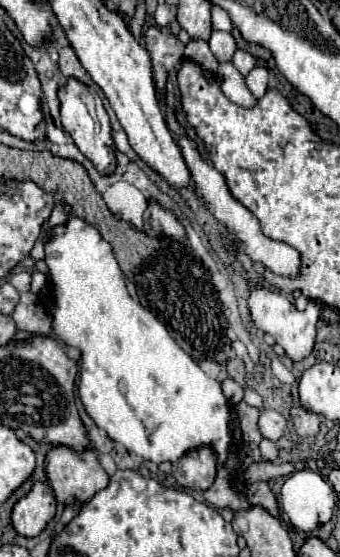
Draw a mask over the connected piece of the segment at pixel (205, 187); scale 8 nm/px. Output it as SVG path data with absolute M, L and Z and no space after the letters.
M166 108L166 122L168 122L168 128L170 128L170 130L176 134L176 138L178 138L178 144L180 144L180 148L182 148L184 160L186 160L190 172L192 172L192 180L194 180L194 186L196 186L196 194L204 200L204 204L206 204L208 210L214 214L214 218L216 218L218 222L222 222L222 224L228 228L228 232L236 236L238 242L242 242L244 252L246 252L254 262L262 262L264 266L268 266L268 268L270 268L272 272L276 272L276 274L294 276L294 274L298 272L298 266L300 266L300 254L298 254L294 248L290 248L290 246L286 246L286 244L282 244L282 242L274 242L274 240L264 238L264 234L260 232L258 220L256 220L238 200L232 198L232 194L230 194L226 182L224 182L224 176L222 176L216 168L204 164L204 160L200 158L200 154L198 154L198 150L196 150L196 144L194 144L192 140L188 140L188 138L182 134L182 128L180 128L180 124L176 122L174 112L172 112L170 108Z

